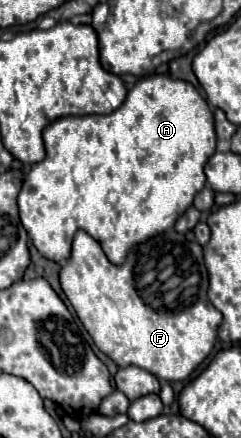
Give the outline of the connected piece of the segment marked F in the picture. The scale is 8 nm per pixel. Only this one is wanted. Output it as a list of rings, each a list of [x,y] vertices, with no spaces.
[[[175,228],[135,246],[129,252],[125,264],[119,266],[107,260],[97,240],[79,230],[73,240],[71,258],[61,268],[59,278],[67,300],[93,338],[95,346],[119,368],[139,366],[159,380],[177,382],[189,378],[213,350],[217,328],[223,322],[223,316],[207,298],[209,272],[203,262],[203,248],[197,242],[187,242],[187,238],[175,232]]]

